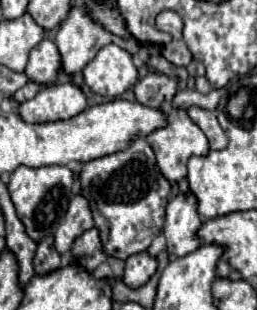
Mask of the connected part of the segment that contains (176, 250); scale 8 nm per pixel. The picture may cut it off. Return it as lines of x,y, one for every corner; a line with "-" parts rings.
179,193
167,203
161,233
165,235
165,251
169,257
189,255
201,245
197,239
199,225
201,221
197,215
197,199
191,193

